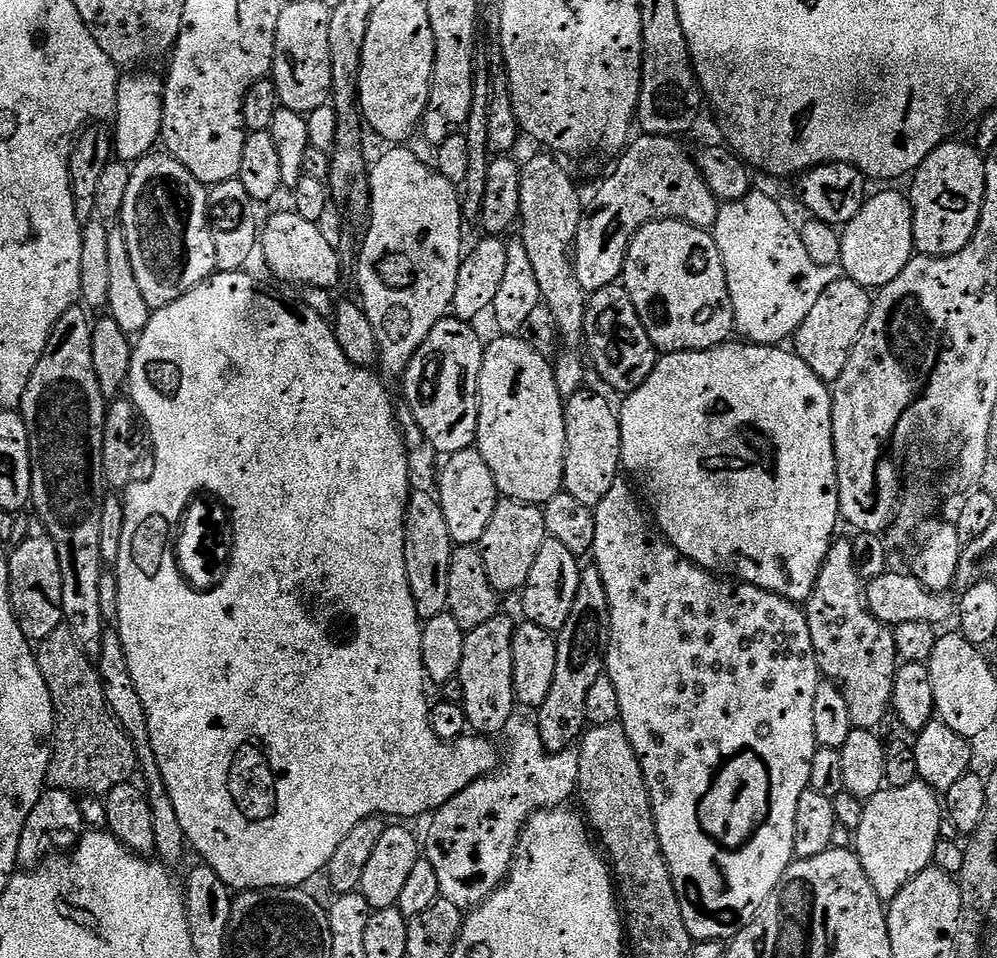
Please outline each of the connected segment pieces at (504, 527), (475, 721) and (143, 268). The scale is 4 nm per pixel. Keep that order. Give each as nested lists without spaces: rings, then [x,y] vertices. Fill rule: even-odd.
[[[515,502],[501,503],[482,541],[486,574],[496,593],[519,593],[527,588],[534,564],[549,539],[544,512],[539,507]]]
[[[493,623],[490,634],[471,633],[467,639],[464,660],[458,684],[464,692],[462,707],[468,719],[469,727],[484,738],[496,738],[510,724],[517,707],[516,670],[513,660],[513,627]],[[484,635],[484,636],[482,636]]]
[[[149,154],[137,161],[131,169],[129,189],[126,190],[125,206],[121,210],[119,223],[126,234],[126,246],[130,246],[130,262],[134,262],[134,278],[142,289],[149,309],[169,308],[195,288],[213,279],[217,271],[214,254],[214,238],[208,219],[209,189],[182,166],[173,156]]]

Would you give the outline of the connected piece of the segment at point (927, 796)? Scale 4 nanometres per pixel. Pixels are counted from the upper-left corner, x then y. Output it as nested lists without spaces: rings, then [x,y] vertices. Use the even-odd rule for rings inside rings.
[[[917,782],[891,794],[881,794],[865,807],[864,821],[854,832],[854,851],[877,890],[906,887],[919,872],[927,870],[940,840],[942,800],[935,791]]]

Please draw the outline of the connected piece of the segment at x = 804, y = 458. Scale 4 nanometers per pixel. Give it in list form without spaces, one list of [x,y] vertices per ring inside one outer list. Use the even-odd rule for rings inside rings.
[[[721,345],[707,352],[689,355],[685,364],[680,364],[669,372],[661,371],[651,383],[642,385],[637,392],[631,393],[625,399],[628,401],[624,404],[624,412],[622,408],[619,413],[624,447],[622,464],[627,471],[628,468],[632,471],[633,478],[640,483],[640,488],[648,499],[647,507],[650,512],[652,507],[651,515],[657,529],[668,537],[686,560],[691,560],[713,574],[731,574],[745,584],[753,584],[800,606],[812,599],[812,591],[816,588],[820,571],[824,568],[828,551],[831,550],[837,535],[836,523],[839,525],[842,520],[832,425],[834,398],[830,396],[827,383],[818,378],[793,351],[784,352],[785,349],[771,348],[769,345],[734,345]]]

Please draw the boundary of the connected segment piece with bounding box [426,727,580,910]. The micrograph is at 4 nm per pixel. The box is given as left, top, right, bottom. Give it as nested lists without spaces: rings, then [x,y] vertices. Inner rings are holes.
[[[535,727],[524,728],[512,740],[513,756],[506,760],[506,767],[499,774],[493,774],[464,791],[462,800],[464,808],[456,812],[456,816],[444,816],[436,824],[436,829],[428,836],[428,853],[426,859],[433,867],[438,878],[440,896],[463,910],[475,910],[502,887],[514,867],[518,849],[522,840],[512,836],[507,840],[504,831],[508,824],[504,820],[531,821],[541,810],[556,810],[572,795],[577,795],[580,787],[580,761],[572,754],[553,754],[542,742],[539,731]]]

